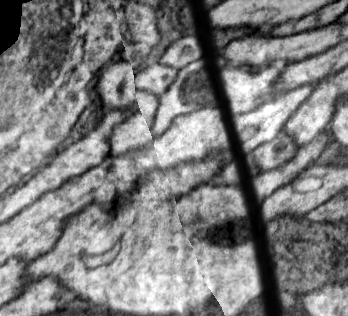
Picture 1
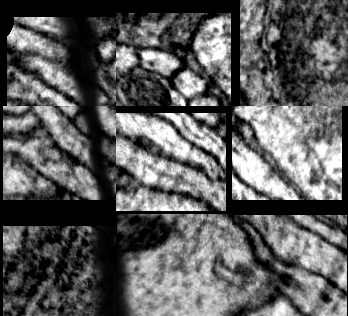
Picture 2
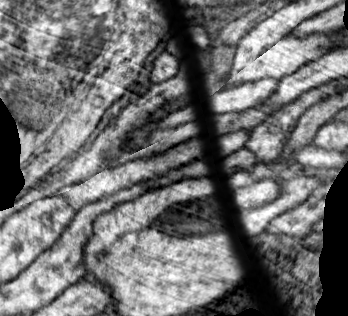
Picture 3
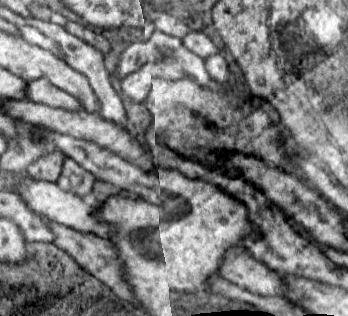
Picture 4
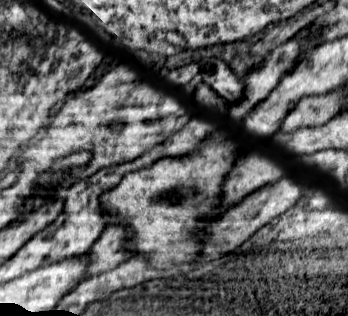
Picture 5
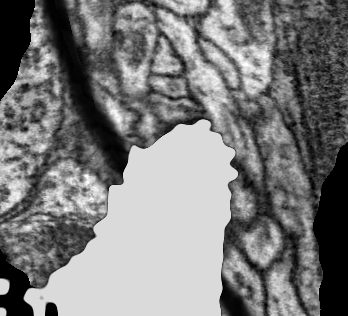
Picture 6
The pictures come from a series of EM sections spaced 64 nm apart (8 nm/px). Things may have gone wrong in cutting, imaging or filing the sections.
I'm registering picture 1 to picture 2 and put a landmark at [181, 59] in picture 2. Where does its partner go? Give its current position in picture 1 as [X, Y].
[164, 51]

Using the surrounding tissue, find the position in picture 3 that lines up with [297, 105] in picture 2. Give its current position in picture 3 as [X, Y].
[76, 86]

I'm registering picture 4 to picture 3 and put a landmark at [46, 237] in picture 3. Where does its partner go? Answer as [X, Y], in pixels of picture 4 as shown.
[301, 221]

